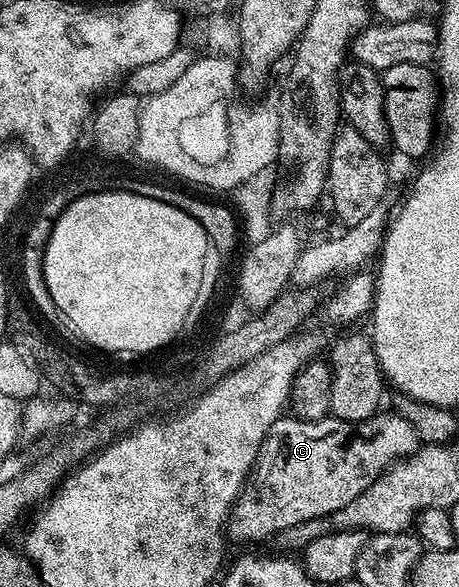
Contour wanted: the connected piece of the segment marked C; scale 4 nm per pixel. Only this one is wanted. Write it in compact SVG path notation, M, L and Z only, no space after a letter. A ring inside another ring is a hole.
M379 410L371 418L359 422L346 420L299 420L289 414L275 421L267 438L263 438L263 446L257 455L257 463L245 481L245 488L233 503L233 511L229 513L227 536L230 541L238 540L241 544L249 544L252 540L265 540L268 536L280 537L290 528L299 526L308 520L325 520L334 512L343 510L363 490L385 475L398 460L406 460L419 447L416 430L406 418L398 416L396 411Z

